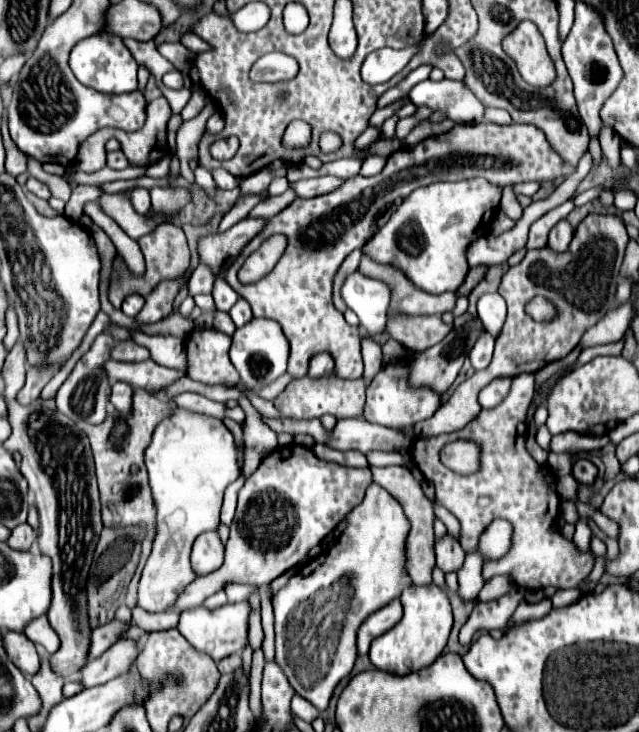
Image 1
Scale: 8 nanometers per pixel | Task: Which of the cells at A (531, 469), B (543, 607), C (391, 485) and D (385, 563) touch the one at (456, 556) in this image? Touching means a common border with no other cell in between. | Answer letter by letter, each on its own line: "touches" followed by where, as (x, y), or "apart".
A: touches (462, 546)
B: apart
C: touches (435, 552)
D: apart

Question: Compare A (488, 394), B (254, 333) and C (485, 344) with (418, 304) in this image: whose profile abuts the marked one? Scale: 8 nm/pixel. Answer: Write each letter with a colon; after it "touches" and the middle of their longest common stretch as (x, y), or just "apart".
A: apart
B: apart
C: apart

